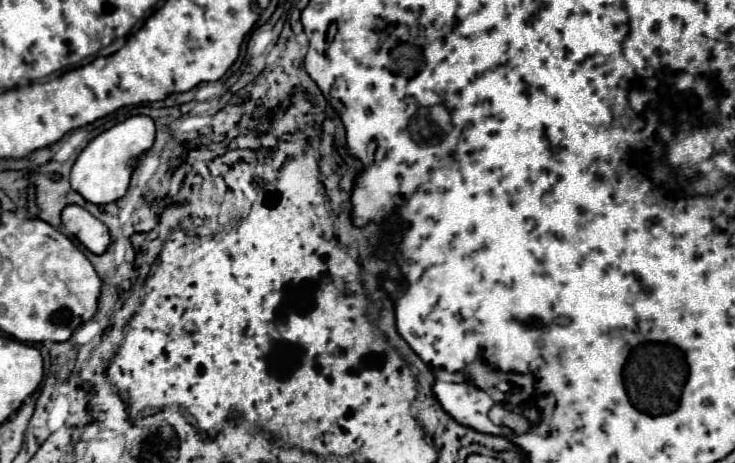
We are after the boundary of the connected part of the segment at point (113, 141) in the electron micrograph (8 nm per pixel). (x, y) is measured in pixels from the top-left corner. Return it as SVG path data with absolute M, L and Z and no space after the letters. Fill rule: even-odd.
M131 116L125 122L115 124L113 128L93 138L87 148L79 154L71 168L71 188L93 204L109 204L123 198L139 156L145 154L153 146L153 142L155 122L149 116Z

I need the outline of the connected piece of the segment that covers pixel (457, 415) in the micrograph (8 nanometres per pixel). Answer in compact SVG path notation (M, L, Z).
M471 380L437 382L433 386L433 392L441 400L441 406L459 424L471 426L479 432L499 434L499 426L495 426L487 416L487 412L493 406L493 400L483 390L477 390L477 386Z

